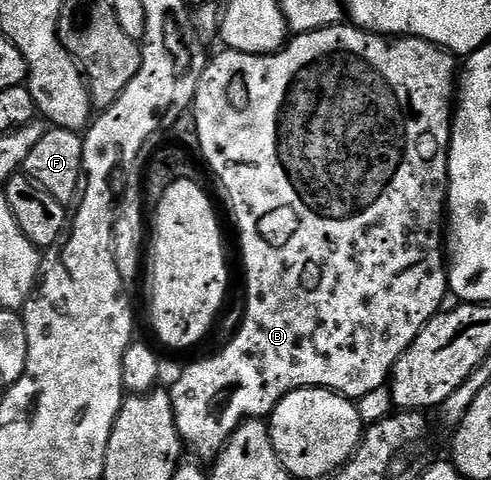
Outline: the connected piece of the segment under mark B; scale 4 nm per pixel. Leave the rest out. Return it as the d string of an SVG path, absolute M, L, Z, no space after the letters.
M335 25L325 27L319 31L303 31L295 34L280 51L275 51L272 55L249 55L229 49L222 49L218 56L211 58L207 62L204 73L200 77L198 92L192 104L192 116L194 115L194 127L198 130L198 147L202 150L202 155L206 158L208 166L214 170L214 175L218 178L218 183L222 186L222 191L226 194L226 203L234 210L234 223L238 226L238 231L242 234L242 263L246 266L246 320L238 327L238 332L234 335L234 340L223 349L219 355L214 355L211 359L202 359L199 363L194 363L191 367L186 367L182 371L182 376L175 381L174 387L169 388L172 409L176 417L176 429L183 444L199 460L213 460L218 452L226 446L226 442L232 437L234 430L247 419L265 420L276 409L276 405L288 393L292 393L301 387L328 387L339 395L346 396L347 399L362 401L365 395L370 395L373 391L378 391L387 386L388 380L394 370L396 361L409 349L412 341L424 329L424 325L432 316L439 314L440 301L448 290L448 259L444 254L444 208L446 205L446 185L449 183L448 177L448 151L450 150L450 124L452 122L452 100L456 95L456 67L454 71L455 56L451 52L443 51L442 48L429 43L423 39L411 39L409 37L391 37L379 35L372 31L364 31L361 27L353 25Z

